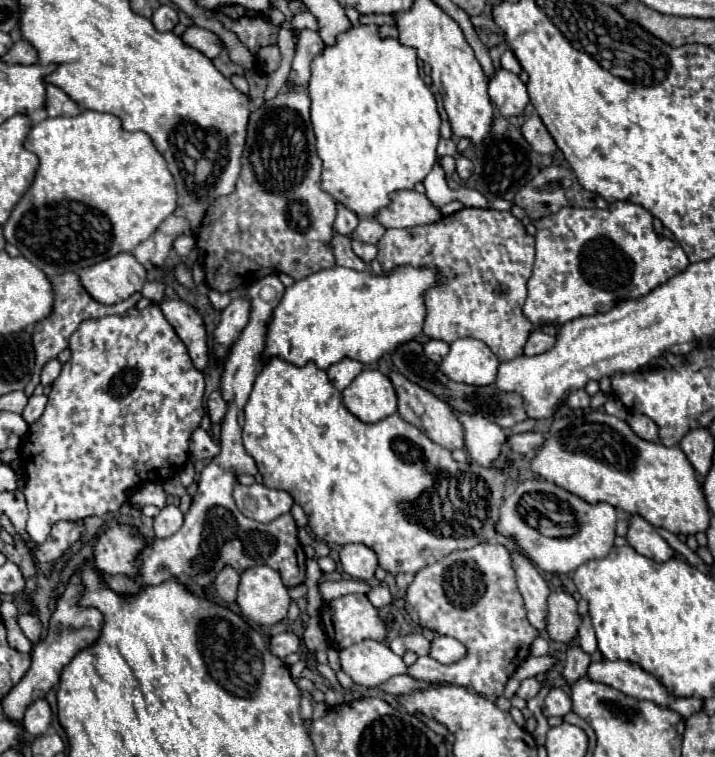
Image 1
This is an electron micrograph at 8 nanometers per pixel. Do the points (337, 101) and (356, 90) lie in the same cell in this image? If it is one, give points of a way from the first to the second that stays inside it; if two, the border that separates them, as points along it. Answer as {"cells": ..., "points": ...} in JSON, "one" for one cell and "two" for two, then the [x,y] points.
{"cells":"one","points":[[346,97]]}

